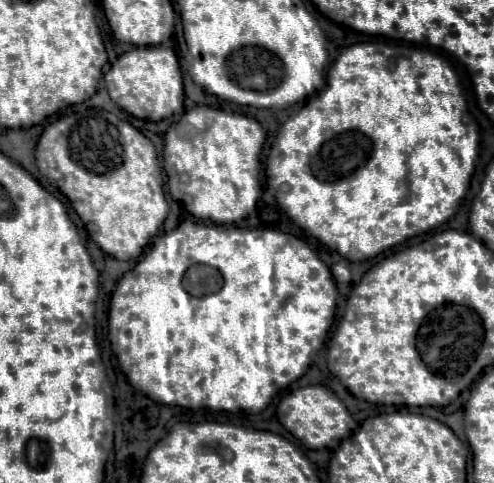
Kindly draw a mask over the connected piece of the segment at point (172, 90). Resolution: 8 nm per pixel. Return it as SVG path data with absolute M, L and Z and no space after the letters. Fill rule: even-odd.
M135 47L123 53L105 73L105 83L115 105L137 119L161 121L184 108L183 75L179 61L175 53L165 47Z

